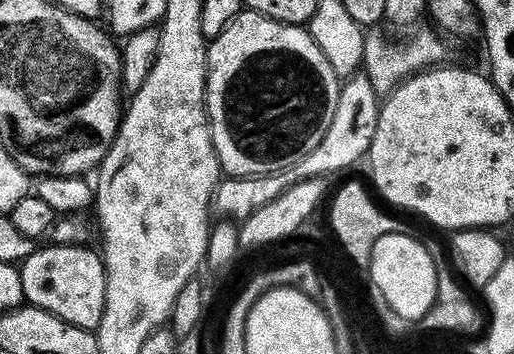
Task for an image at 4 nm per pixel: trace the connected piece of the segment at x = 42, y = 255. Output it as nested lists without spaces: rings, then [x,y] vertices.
[[[48,244],[42,248],[34,248],[30,254],[20,263],[23,276],[23,296],[30,306],[38,306],[48,314],[55,315],[72,326],[78,326],[84,330],[96,331],[99,320],[103,320],[103,304],[107,292],[107,280],[105,279],[105,263],[102,255],[96,249],[88,250],[85,244],[75,246],[58,246]]]

